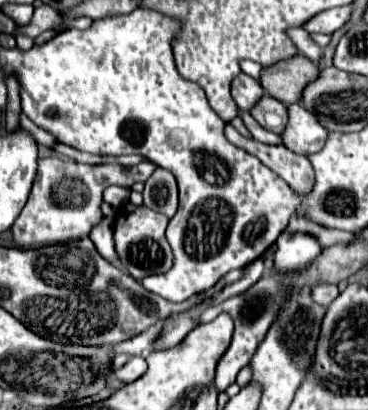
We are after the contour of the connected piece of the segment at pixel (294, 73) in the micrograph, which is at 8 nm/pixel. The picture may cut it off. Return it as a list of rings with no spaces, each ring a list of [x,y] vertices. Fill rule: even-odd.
[[[296,55],[296,59],[288,59],[284,63],[262,69],[260,85],[274,99],[292,105],[302,99],[304,87],[318,79],[318,75],[320,69],[316,63],[312,63],[304,55]]]

